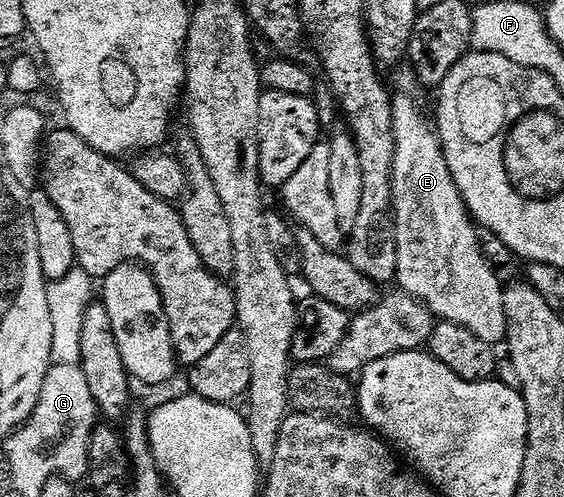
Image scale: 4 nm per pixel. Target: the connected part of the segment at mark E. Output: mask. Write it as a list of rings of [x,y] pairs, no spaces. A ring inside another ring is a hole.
[[[396,97],[392,102],[394,127],[394,167],[392,168],[392,211],[396,219],[398,239],[398,267],[396,281],[399,288],[427,306],[432,316],[440,321],[453,321],[478,335],[487,345],[500,347],[507,335],[506,311],[503,310],[505,286],[497,271],[480,249],[477,226],[468,212],[450,175],[437,130],[424,118],[424,113],[408,97]]]

